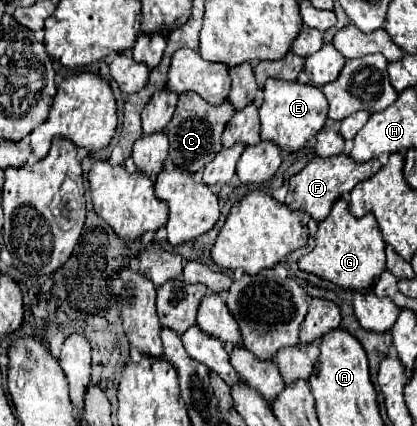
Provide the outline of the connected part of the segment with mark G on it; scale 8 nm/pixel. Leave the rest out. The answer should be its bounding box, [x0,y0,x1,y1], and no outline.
[298,198,386,292]

